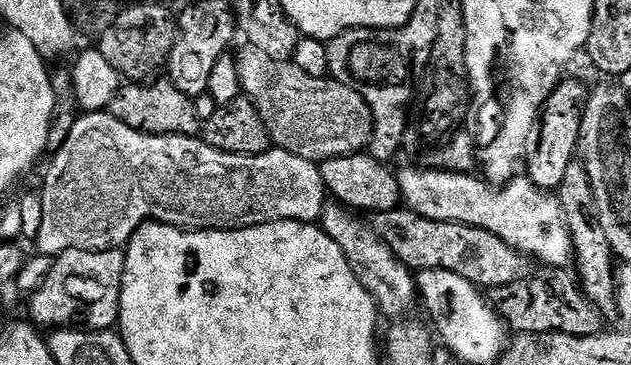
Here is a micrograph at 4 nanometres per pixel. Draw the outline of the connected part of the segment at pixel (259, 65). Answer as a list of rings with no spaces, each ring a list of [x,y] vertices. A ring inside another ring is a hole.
[[[245,46],[241,53],[236,53],[235,59],[242,93],[259,110],[276,147],[314,162],[330,160],[336,156],[355,156],[368,149],[373,137],[373,115],[369,103],[354,88],[328,75],[311,77],[294,62],[276,60],[252,46]]]

